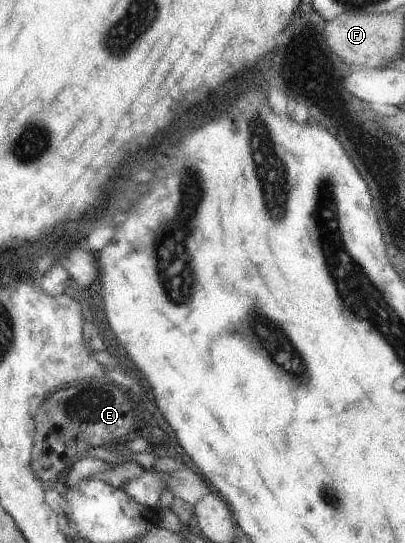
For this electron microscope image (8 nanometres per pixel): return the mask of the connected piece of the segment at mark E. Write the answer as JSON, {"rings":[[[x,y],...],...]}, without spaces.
{"rings":[[[83,379],[51,392],[35,410],[30,449],[30,468],[42,484],[60,484],[71,465],[91,452],[91,448],[111,447],[124,442],[133,424],[133,406],[123,388],[105,379]]]}

